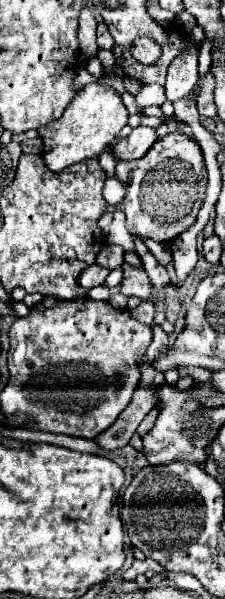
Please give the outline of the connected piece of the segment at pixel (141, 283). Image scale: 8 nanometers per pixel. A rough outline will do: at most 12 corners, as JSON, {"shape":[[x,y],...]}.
{"shape":[[123,264],[119,292],[155,304],[147,272]]}

